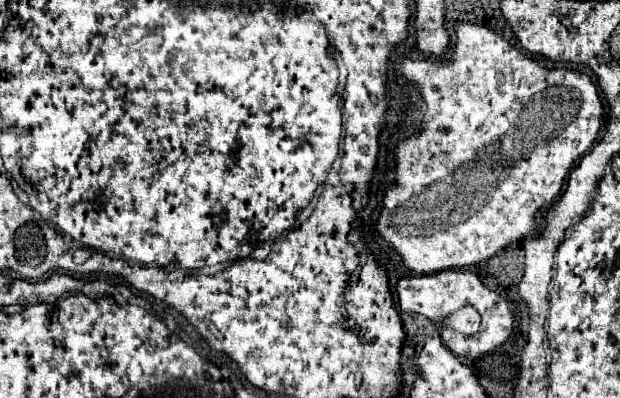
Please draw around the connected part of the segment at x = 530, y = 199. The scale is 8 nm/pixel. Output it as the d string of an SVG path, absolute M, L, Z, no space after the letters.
M458 24L456 26L456 48L452 52L452 60L446 60L444 64L436 66L436 62L426 60L404 60L402 74L418 84L418 90L422 98L426 100L426 116L424 116L424 130L420 136L410 136L408 140L400 142L396 148L398 166L396 166L396 186L390 188L384 196L384 210L380 214L376 230L384 240L388 240L394 250L402 256L402 262L408 270L414 270L418 274L432 274L446 268L462 268L462 266L476 266L484 260L490 260L498 254L498 250L506 248L512 240L524 240L528 234L538 232L540 224L536 222L536 214L540 210L546 210L558 196L564 184L564 178L568 176L574 160L578 160L598 138L598 132L604 122L604 108L600 94L596 86L592 84L588 74L572 72L566 68L552 68L548 70L534 58L526 58L520 50L512 48L500 34L492 32L486 26L478 24Z

